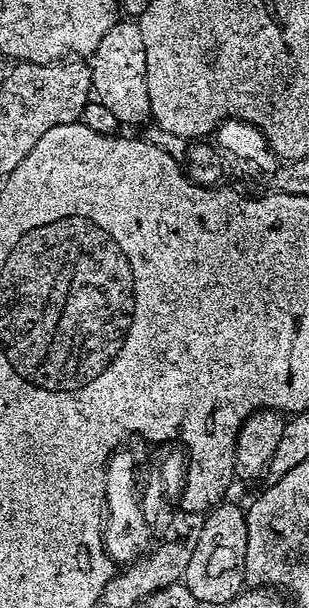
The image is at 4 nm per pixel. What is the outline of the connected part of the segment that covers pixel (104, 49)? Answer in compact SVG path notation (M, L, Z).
M131 19L118 20L115 26L104 34L91 57L91 70L92 92L96 100L106 105L120 124L144 124L148 120L150 97L147 93L146 49L138 22Z

